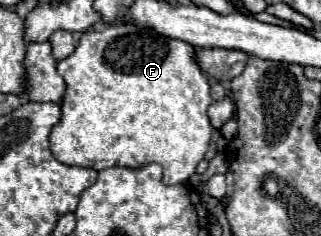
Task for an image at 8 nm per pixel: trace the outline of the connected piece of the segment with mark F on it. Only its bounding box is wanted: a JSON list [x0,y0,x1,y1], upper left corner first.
[50,24,214,184]

